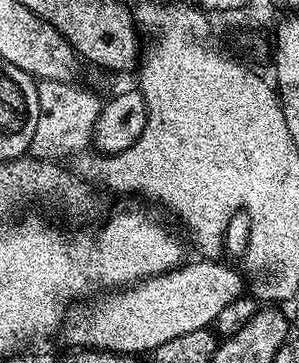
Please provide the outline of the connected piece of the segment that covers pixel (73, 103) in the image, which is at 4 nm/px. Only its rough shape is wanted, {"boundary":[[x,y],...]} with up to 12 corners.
{"boundary":[[41,79],[31,151],[62,158],[89,143],[101,97]]}

